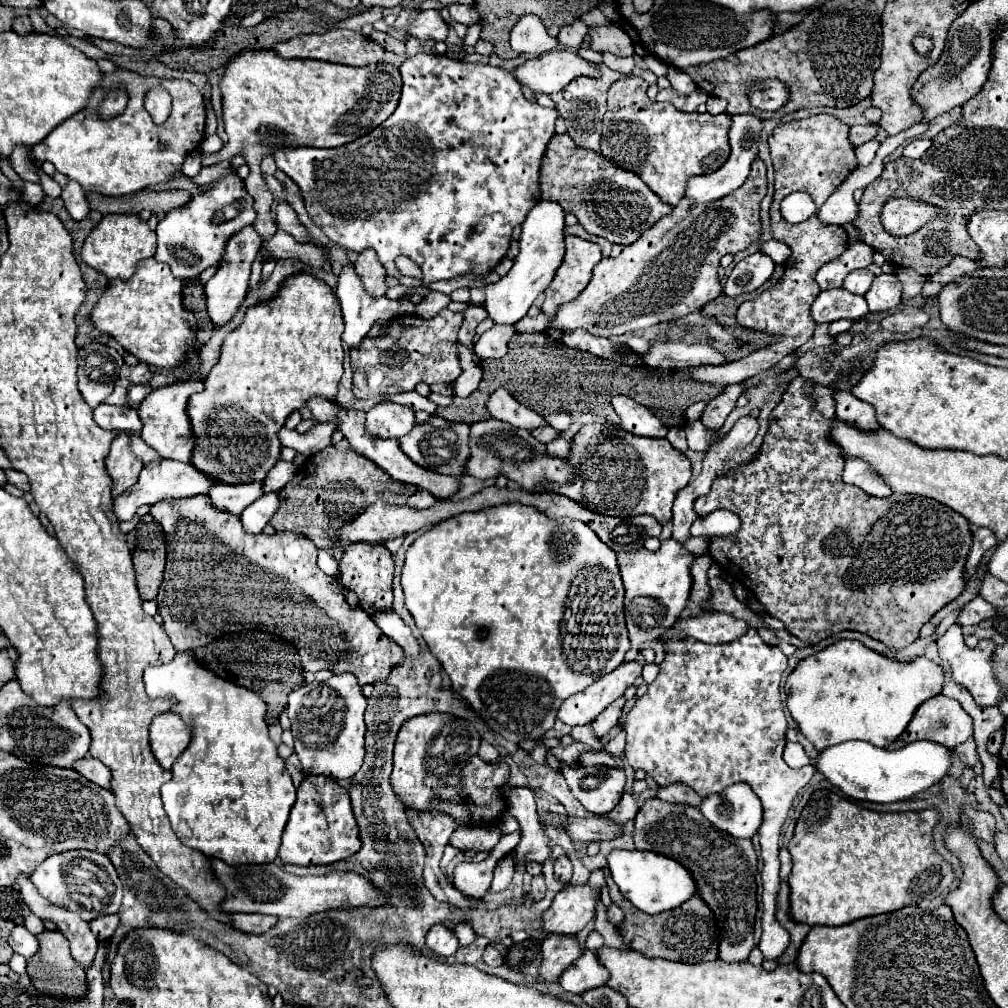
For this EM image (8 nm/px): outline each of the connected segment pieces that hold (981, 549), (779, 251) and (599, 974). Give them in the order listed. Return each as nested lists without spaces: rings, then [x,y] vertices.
[[[976,529],[976,533],[974,533],[974,543],[972,543],[972,551],[970,551],[968,563],[966,563],[966,575],[964,575],[966,581],[970,581],[972,573],[976,571],[978,561],[982,559],[982,555],[984,555],[988,549],[992,549],[996,543],[998,543],[998,541],[996,541],[996,535],[994,535],[992,529]]]
[[[776,239],[764,243],[764,245],[760,247],[760,251],[762,251],[762,253],[768,253],[768,255],[772,257],[772,261],[778,263],[778,265],[784,265],[786,259],[790,257],[790,247],[788,247],[786,243],[782,243],[782,241],[776,241]]]
[[[584,951],[582,957],[562,973],[560,985],[572,995],[582,995],[588,989],[604,985],[608,981],[608,975],[608,969],[598,963],[594,951]]]

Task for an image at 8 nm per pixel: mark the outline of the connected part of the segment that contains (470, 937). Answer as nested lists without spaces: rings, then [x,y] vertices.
[[[468,919],[460,921],[460,923],[454,927],[454,933],[456,933],[456,937],[458,937],[458,941],[460,941],[462,947],[472,945],[472,943],[476,941],[476,931],[472,929],[472,923],[470,923]]]

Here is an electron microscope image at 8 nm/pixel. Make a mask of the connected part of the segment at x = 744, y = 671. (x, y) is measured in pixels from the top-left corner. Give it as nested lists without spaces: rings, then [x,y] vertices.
[[[750,629],[742,639],[722,645],[708,645],[696,639],[670,639],[666,643],[666,659],[660,663],[658,677],[650,683],[646,695],[642,695],[628,719],[624,721],[626,731],[626,751],[624,759],[634,769],[644,769],[660,787],[682,781],[692,787],[700,797],[708,797],[712,793],[724,791],[728,785],[734,783],[748,783],[762,801],[764,807],[764,821],[758,829],[760,845],[762,845],[762,937],[758,949],[762,951],[764,959],[778,959],[784,953],[790,937],[788,931],[776,921],[776,899],[780,891],[780,859],[778,859],[778,837],[780,827],[790,811],[790,805],[798,791],[812,779],[814,769],[808,765],[804,769],[790,769],[784,759],[782,751],[786,747],[786,717],[780,703],[780,677],[786,669],[788,657],[772,645],[766,645],[756,629]]]

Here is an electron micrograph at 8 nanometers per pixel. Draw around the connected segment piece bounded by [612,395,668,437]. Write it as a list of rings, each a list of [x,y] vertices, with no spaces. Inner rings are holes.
[[[622,395],[612,399],[612,407],[616,409],[620,417],[620,427],[624,431],[630,431],[632,435],[640,437],[666,437],[668,429],[658,421],[656,415],[648,411],[648,407]]]

